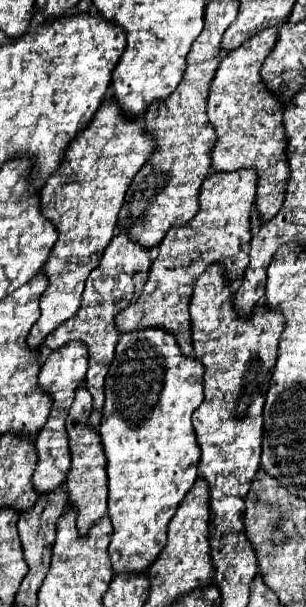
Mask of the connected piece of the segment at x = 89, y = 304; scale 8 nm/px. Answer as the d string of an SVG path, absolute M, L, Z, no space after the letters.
M89 282L85 286L83 302L81 302L81 308L77 310L77 314L73 318L69 318L69 322L63 322L57 330L53 330L53 334L49 334L45 338L45 346L49 346L51 350L59 350L61 346L65 346L67 342L73 342L73 340L81 340L81 342L87 344L87 348L89 348L89 370L87 370L87 378L85 378L85 388L93 396L93 410L91 410L91 416L89 416L91 428L97 428L101 424L101 418L103 418L103 404L105 404L103 384L105 384L105 376L107 376L107 370L109 370L113 354L115 354L115 344L119 340L119 332L115 328L117 308L115 308L113 302L115 300L101 296L99 290L93 288L93 282Z

